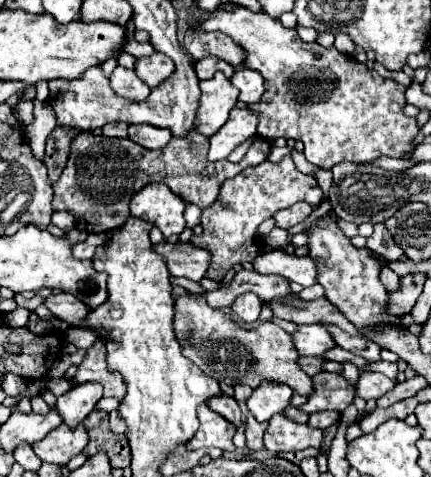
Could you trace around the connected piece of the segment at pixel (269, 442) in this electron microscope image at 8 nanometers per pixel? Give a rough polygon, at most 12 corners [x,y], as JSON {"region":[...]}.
{"region":[[272,416],[264,446],[272,454],[322,448],[322,430]]}

